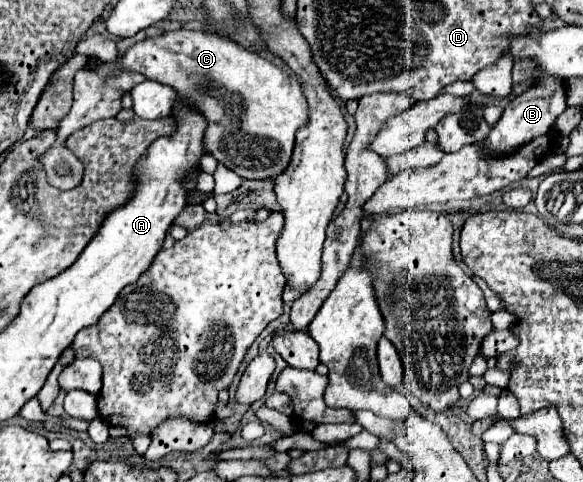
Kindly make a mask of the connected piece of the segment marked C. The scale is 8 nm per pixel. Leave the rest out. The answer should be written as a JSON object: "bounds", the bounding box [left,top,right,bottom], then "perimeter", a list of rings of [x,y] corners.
{"bounds":[123,30,307,180],"perimeter":[[[171,30],[153,38],[137,42],[123,54],[123,68],[137,70],[149,80],[167,84],[179,92],[179,98],[187,106],[195,106],[203,118],[209,122],[205,128],[205,152],[225,164],[229,170],[237,172],[247,180],[275,178],[281,174],[291,158],[293,140],[297,128],[307,122],[307,102],[299,80],[269,60],[257,56],[255,52],[243,48],[227,36],[219,36],[207,30]]]}

